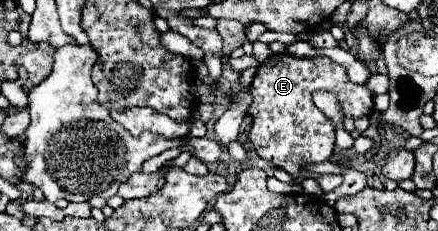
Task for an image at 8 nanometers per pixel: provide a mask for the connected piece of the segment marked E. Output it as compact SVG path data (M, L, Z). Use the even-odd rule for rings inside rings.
M287 53L271 55L259 65L251 83L253 103L247 113L253 117L253 125L249 139L259 157L279 169L285 169L293 179L309 171L309 165L327 161L335 149L335 125L315 107L311 99L315 91L333 93L343 117L359 119L373 113L373 93L365 85L351 83L345 69L325 55L305 59Z

